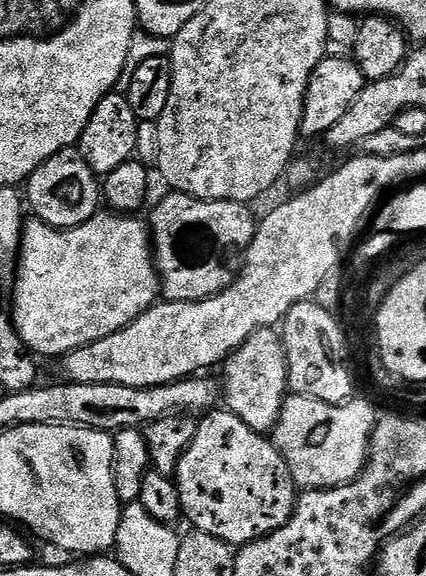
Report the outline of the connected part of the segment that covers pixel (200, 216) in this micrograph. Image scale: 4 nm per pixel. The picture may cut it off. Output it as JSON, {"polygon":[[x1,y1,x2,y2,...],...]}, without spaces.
{"polygon":[[168,192,168,197,156,207,151,213,149,220,149,232,153,246,153,256,155,267,159,270,159,279,161,282,161,293,167,301,204,301,210,297,216,297,219,293,225,292,229,286,234,284,237,274,245,260,245,254,255,239,257,230,257,217,251,214,252,206,241,201,202,201,196,197,190,197,188,193]]}

